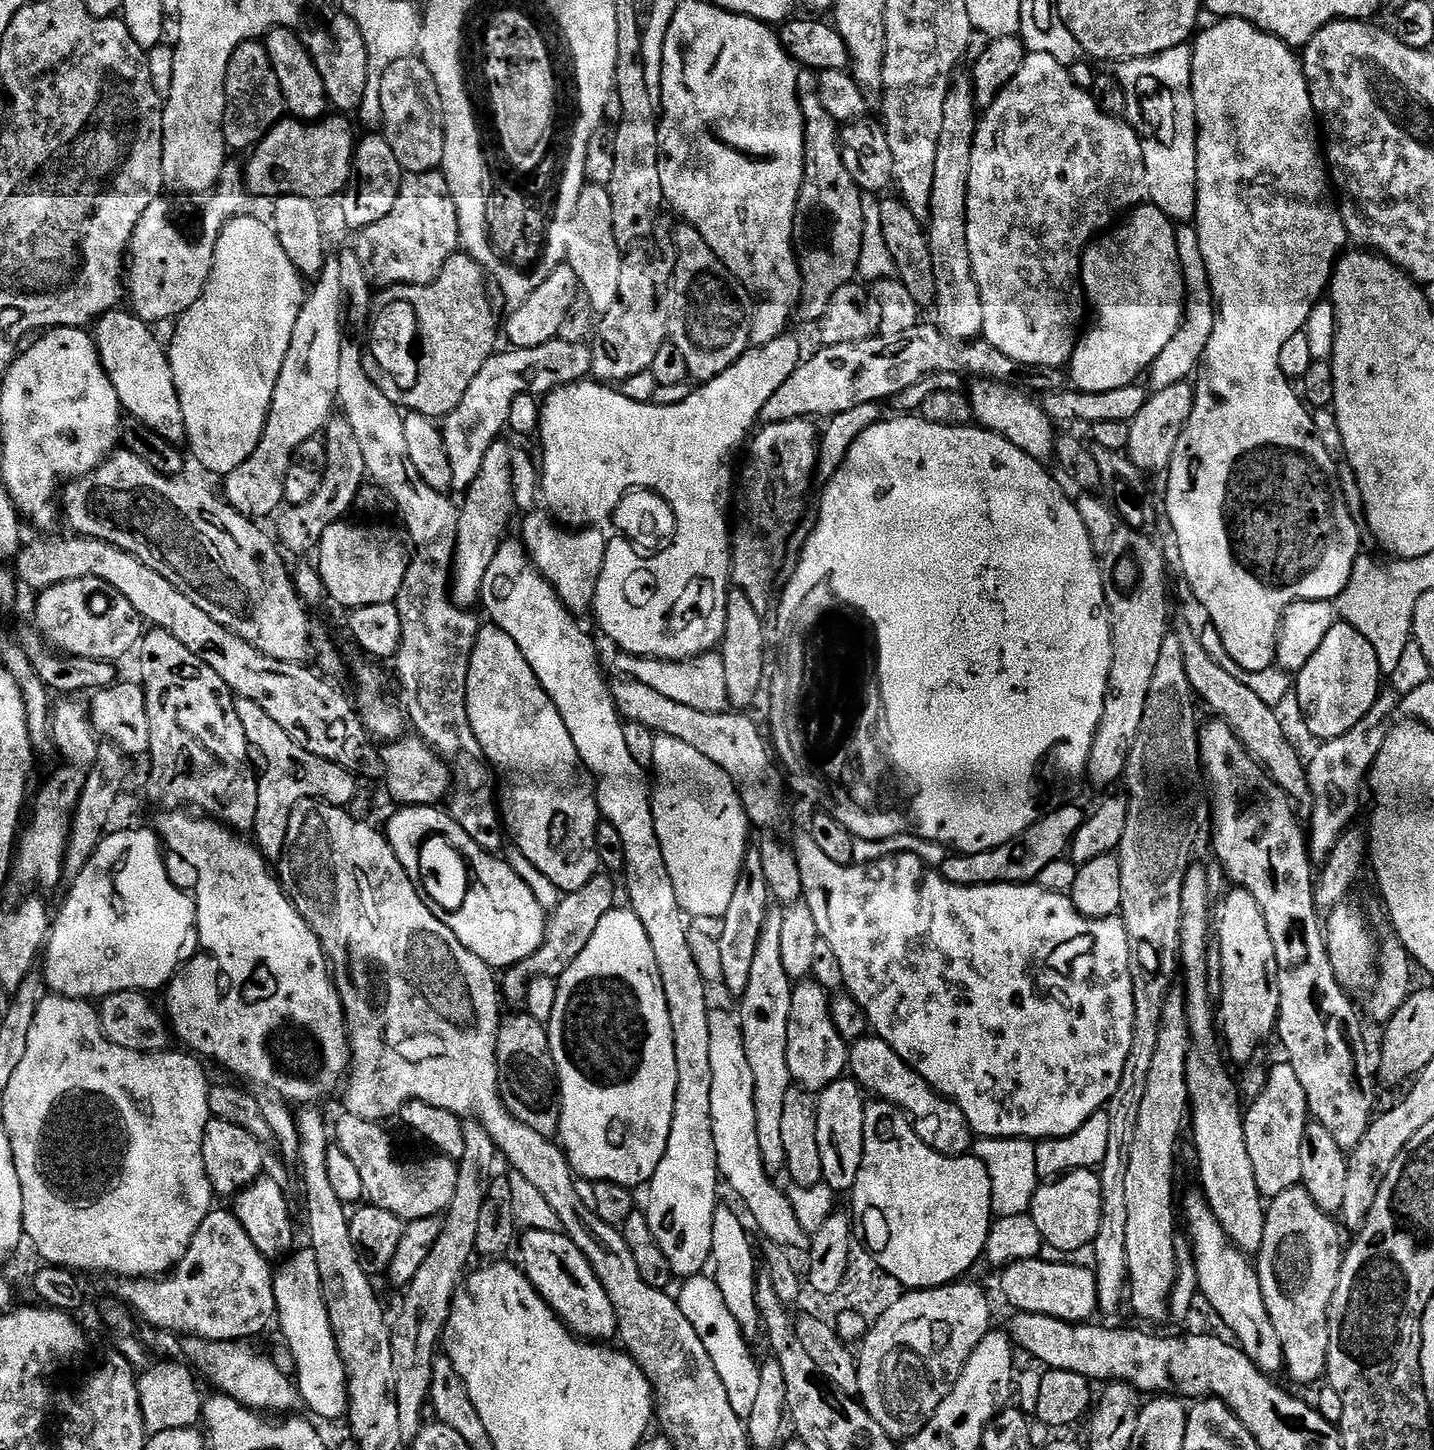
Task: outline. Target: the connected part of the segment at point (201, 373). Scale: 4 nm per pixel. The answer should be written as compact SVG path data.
M248 215L236 216L222 230L214 250L214 266L210 270L206 290L202 290L202 298L198 298L198 302L194 302L194 306L190 306L190 310L183 312L175 321L176 333L172 336L172 345L169 343L166 348L169 364L173 368L174 386L177 387L178 398L181 400L182 416L185 419L186 444L192 447L197 462L206 471L217 472L220 478L226 478L231 472L238 470L238 466L242 466L242 462L246 462L246 458L250 458L250 454L254 454L254 450L260 444L264 427L268 421L268 412L272 408L272 395L280 377L282 362L286 362L286 354L294 338L294 326L298 326L300 308L304 305L306 295L305 277L301 276L294 262L286 258L286 250L282 250L282 242L276 236L275 227L269 221L267 224L266 221L259 220L256 216Z

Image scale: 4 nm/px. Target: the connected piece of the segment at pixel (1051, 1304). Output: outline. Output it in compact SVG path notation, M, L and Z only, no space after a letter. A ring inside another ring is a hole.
M1045 1258L1009 1264L999 1273L1000 1292L1016 1312L1056 1316L1060 1320L1088 1322L1097 1315L1096 1273L1080 1264L1051 1264Z

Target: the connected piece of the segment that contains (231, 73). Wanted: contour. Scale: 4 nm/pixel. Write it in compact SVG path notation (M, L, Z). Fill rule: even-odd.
M249 42L238 46L226 74L226 98L228 109L224 112L224 142L233 153L247 153L255 148L274 125L285 119L284 91L263 43Z

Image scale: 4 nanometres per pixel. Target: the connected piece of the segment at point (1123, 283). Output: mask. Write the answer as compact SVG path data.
M1145 202L1138 208L1133 208L1113 227L1111 230L1105 231L1103 235L1092 241L1087 248L1084 249L1084 259L1080 262L1080 278L1084 286L1084 294L1087 303L1096 311L1096 325L1092 329L1085 331L1081 335L1072 359L1070 361L1070 369L1072 368L1072 376L1070 372L1070 380L1073 385L1081 392L1104 392L1117 390L1118 387L1126 387L1128 384L1135 384L1140 380L1139 376L1151 369L1152 363L1158 358L1158 354L1162 354L1162 350L1166 350L1166 342L1170 342L1170 338L1174 338L1174 334L1180 328L1180 323L1184 321L1184 275L1182 274L1182 266L1178 258L1178 242L1176 241L1177 225L1165 214L1161 208L1157 208L1151 202Z

